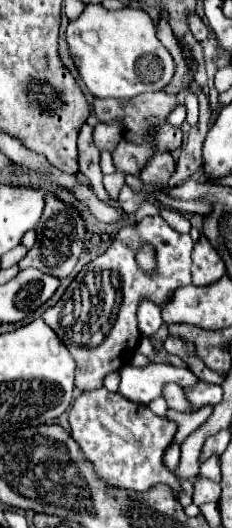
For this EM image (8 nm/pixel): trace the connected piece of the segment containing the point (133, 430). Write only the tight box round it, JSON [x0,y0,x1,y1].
[68,387,192,507]

